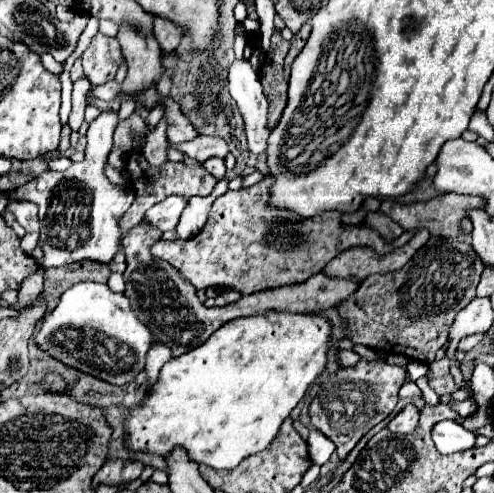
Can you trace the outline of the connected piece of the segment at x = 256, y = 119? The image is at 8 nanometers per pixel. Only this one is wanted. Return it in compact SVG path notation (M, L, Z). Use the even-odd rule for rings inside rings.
M234 60L228 74L230 96L238 104L238 110L246 122L248 152L260 154L266 150L266 140L270 130L266 128L268 120L268 102L262 94L262 84L258 72L250 66L248 60Z

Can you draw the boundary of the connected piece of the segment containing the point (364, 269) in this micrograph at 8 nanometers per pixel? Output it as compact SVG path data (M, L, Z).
M422 228L406 246L394 250L392 254L380 256L374 250L366 248L352 248L340 252L332 262L324 266L324 274L330 278L350 278L354 282L364 282L370 274L388 274L400 270L430 238L430 232Z

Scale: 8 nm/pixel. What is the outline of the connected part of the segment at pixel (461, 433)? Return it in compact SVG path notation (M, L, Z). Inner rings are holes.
M442 420L442 422L434 424L432 440L442 454L454 454L454 452L474 448L476 436L472 432L464 430L462 426L458 426L454 420Z

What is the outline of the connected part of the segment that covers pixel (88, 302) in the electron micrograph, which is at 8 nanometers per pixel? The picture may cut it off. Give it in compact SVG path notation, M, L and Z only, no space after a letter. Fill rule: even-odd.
M78 282L76 286L68 288L60 296L58 306L44 316L40 330L36 330L34 334L34 344L40 346L44 352L50 350L50 346L54 346L54 334L58 334L58 330L98 330L98 334L106 334L106 338L114 338L118 346L126 346L126 354L130 354L134 362L118 362L114 370L110 370L110 366L78 366L78 358L74 358L74 354L66 354L66 350L62 350L62 354L54 358L70 368L86 372L94 378L102 378L104 382L110 382L114 386L124 386L132 382L144 370L146 350L150 350L150 346L154 344L154 336L150 334L150 328L146 328L146 324L142 324L134 316L130 308L130 300L124 294L116 294L106 284L98 284L98 282Z

